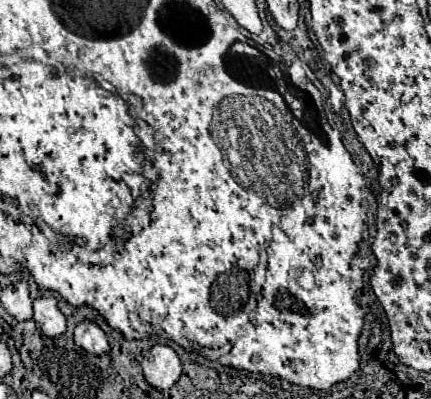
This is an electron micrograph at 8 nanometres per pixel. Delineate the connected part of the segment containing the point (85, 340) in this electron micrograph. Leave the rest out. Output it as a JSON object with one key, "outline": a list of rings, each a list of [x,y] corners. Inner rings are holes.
{"outline":[[[83,319],[81,323],[77,323],[77,327],[75,327],[75,341],[87,353],[93,353],[93,355],[105,355],[105,353],[109,353],[107,335],[93,321]]]}

